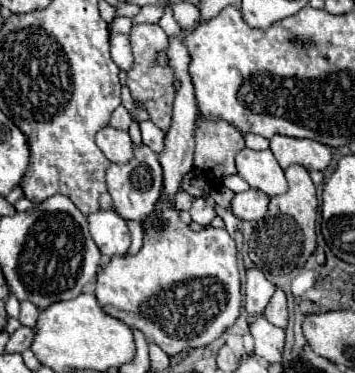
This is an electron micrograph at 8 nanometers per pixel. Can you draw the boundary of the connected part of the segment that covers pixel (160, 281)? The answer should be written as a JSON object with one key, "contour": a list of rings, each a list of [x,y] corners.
{"contour":[[[173,201],[157,205],[155,211],[159,213],[163,227],[143,229],[143,247],[139,253],[111,257],[111,261],[97,273],[95,297],[107,315],[121,319],[131,329],[139,329],[147,343],[157,343],[169,357],[173,357],[185,349],[209,345],[239,317],[241,287],[237,251],[233,237],[225,229],[207,227],[199,233],[189,229],[189,225],[179,219],[179,211],[175,209]]]}

